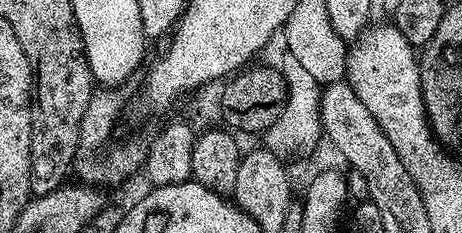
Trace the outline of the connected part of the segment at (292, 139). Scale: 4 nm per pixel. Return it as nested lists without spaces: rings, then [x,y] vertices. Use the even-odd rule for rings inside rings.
[[[277,34],[263,47],[261,60],[264,65],[277,66],[287,84],[287,101],[284,109],[277,113],[275,121],[266,128],[265,144],[280,158],[288,158],[287,156],[293,155],[294,152],[303,152],[306,148],[313,147],[323,136],[323,123],[319,113],[321,84],[297,62],[282,35]]]

